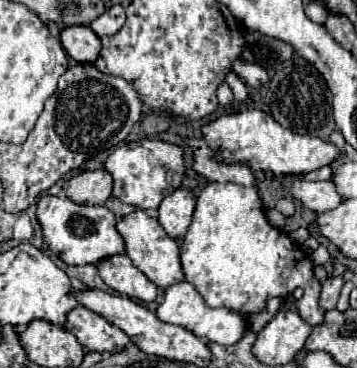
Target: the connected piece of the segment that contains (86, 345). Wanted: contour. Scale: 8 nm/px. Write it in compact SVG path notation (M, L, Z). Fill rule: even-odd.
M84 306L70 310L64 328L78 338L86 352L120 352L130 342L120 328Z

